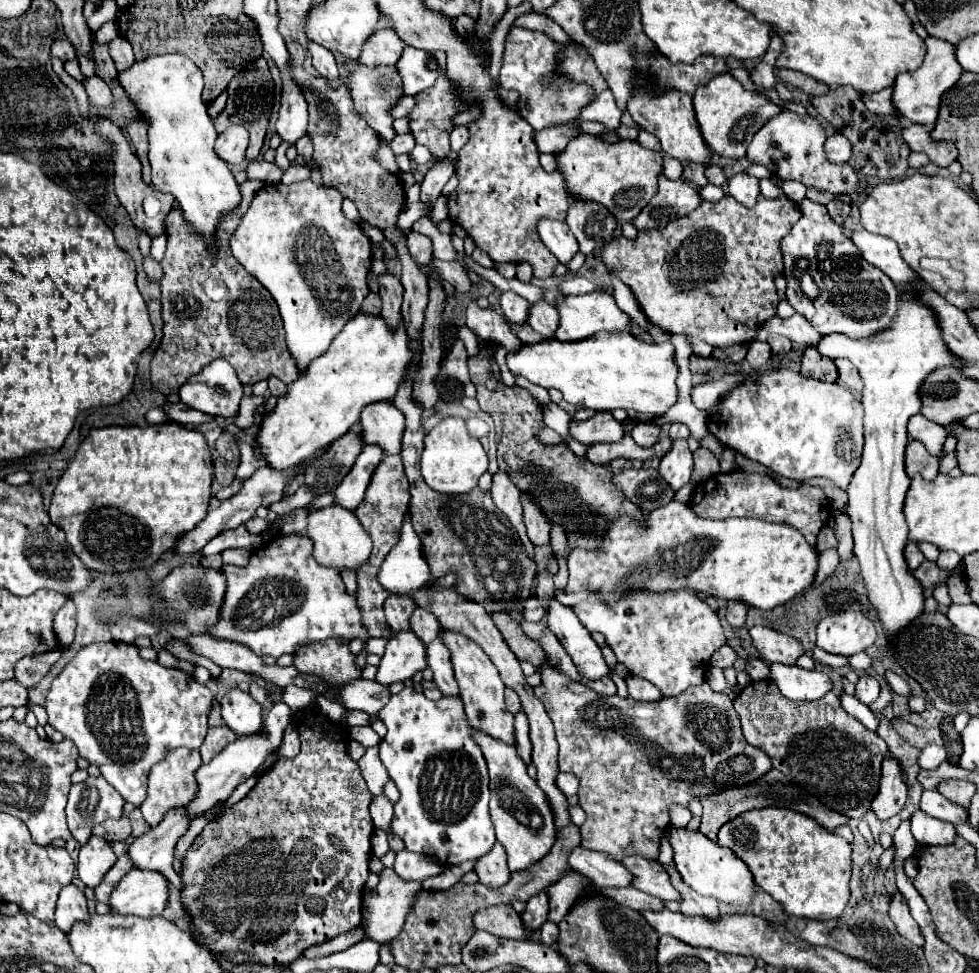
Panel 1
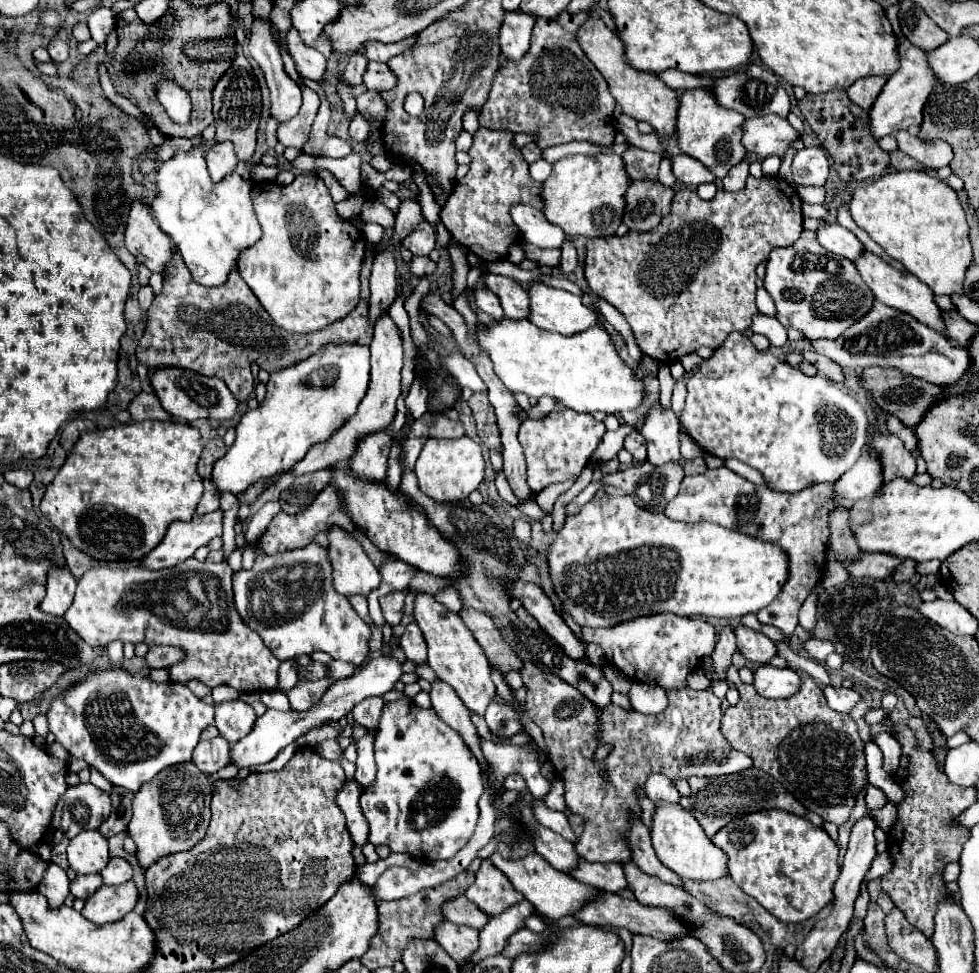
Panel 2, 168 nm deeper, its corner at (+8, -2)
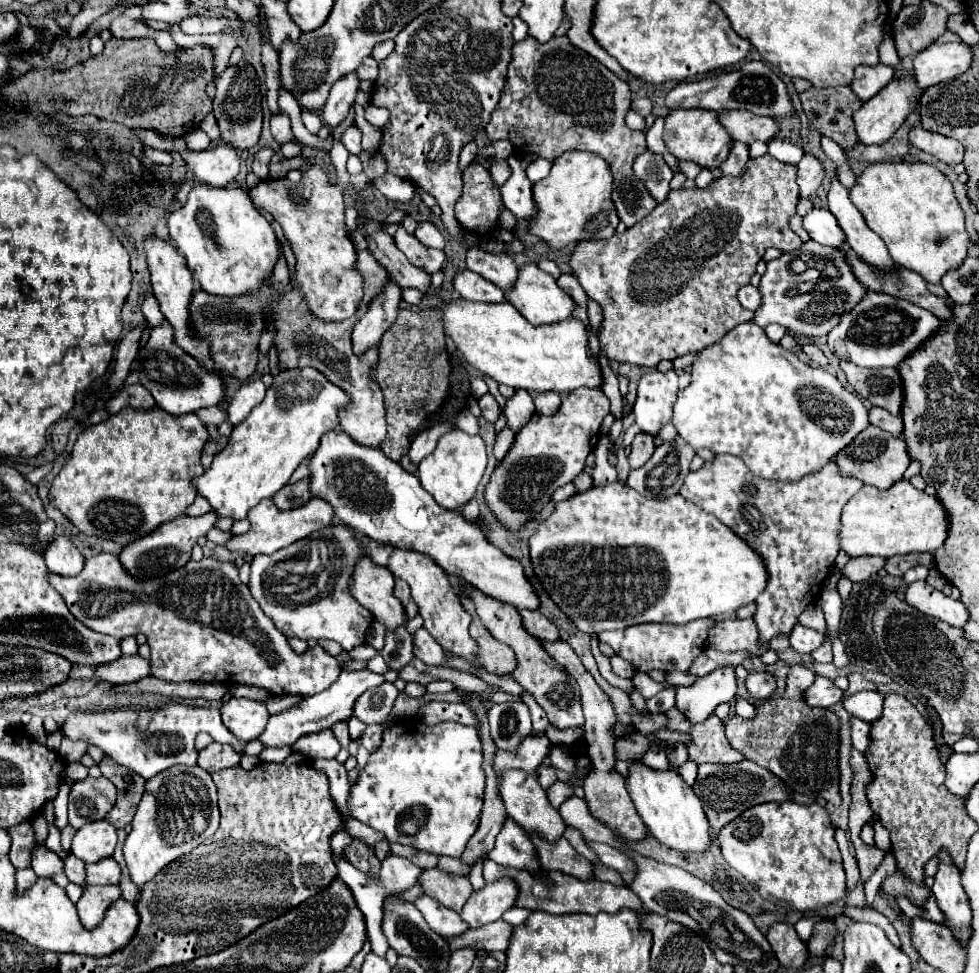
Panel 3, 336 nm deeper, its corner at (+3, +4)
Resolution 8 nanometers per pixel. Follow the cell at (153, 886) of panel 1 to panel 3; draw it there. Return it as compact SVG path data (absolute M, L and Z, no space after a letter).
M94 885L86 887L80 901L76 903L78 919L84 929L94 929L104 919L104 911L120 899L120 887L118 885Z

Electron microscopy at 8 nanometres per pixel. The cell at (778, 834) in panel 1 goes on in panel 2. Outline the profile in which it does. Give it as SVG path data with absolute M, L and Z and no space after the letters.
M781 809L749 813L737 821L727 823L717 831L713 843L723 849L729 857L729 873L733 881L751 897L755 897L773 917L785 923L801 923L815 917L825 905L833 901L833 885L839 877L837 855L839 849L835 841L825 833L825 829L811 825L809 819L793 815Z

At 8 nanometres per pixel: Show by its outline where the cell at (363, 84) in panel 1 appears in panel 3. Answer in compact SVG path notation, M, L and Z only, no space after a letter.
M348 127L348 129L342 133L340 141L342 141L342 145L348 149L350 155L360 155L360 151L362 151L362 147L360 147L360 137L362 137L362 133L360 133L358 127Z

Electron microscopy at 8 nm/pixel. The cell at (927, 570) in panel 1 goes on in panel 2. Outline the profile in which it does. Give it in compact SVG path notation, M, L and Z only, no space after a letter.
M903 561L903 565L899 565L899 569L895 569L895 573L893 573L893 581L895 583L903 583L903 581L911 581L911 577L913 577L913 573L915 573L915 565L911 563L911 561Z

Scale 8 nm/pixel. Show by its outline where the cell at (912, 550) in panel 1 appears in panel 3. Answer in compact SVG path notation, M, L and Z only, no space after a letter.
M860 557L860 559L850 559L846 567L842 569L844 577L848 577L852 583L860 583L876 575L884 567L886 559L880 557Z

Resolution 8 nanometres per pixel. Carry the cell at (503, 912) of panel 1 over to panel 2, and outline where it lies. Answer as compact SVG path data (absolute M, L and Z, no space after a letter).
M459 895L457 899L449 901L443 907L443 913L445 913L447 921L451 921L455 925L467 925L467 927L473 927L473 929L483 929L491 919L491 915L481 911L465 895Z

